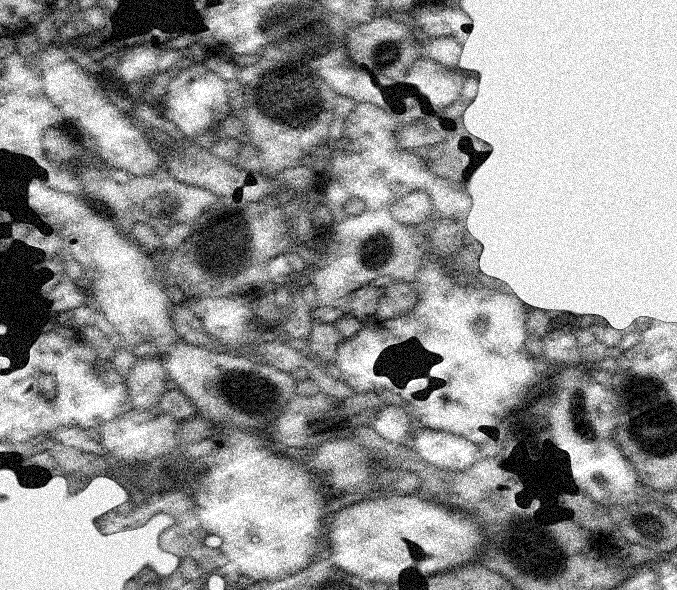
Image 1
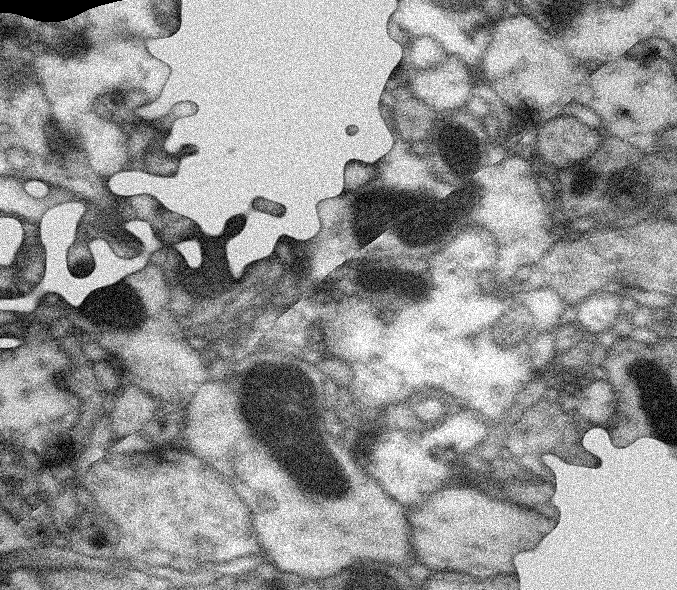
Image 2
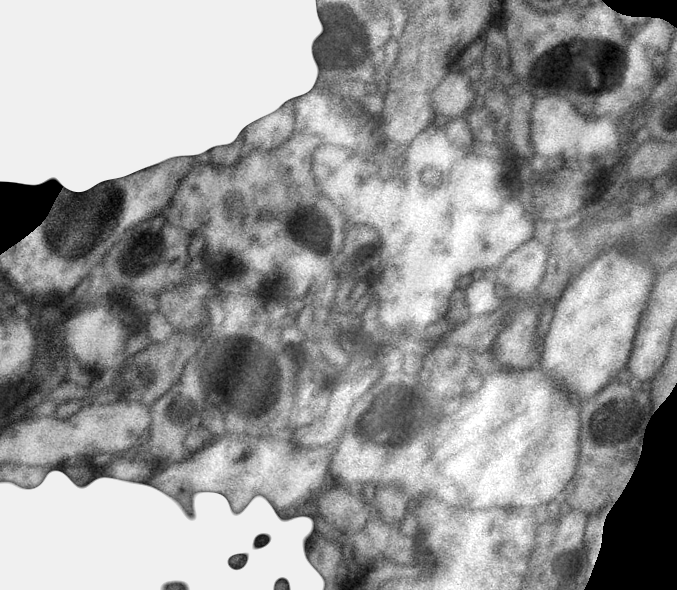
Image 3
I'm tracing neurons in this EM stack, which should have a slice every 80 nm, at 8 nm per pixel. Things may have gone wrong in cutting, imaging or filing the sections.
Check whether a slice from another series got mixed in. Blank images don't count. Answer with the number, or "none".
none

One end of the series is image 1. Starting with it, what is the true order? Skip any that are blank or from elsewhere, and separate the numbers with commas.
1, 3, 2

